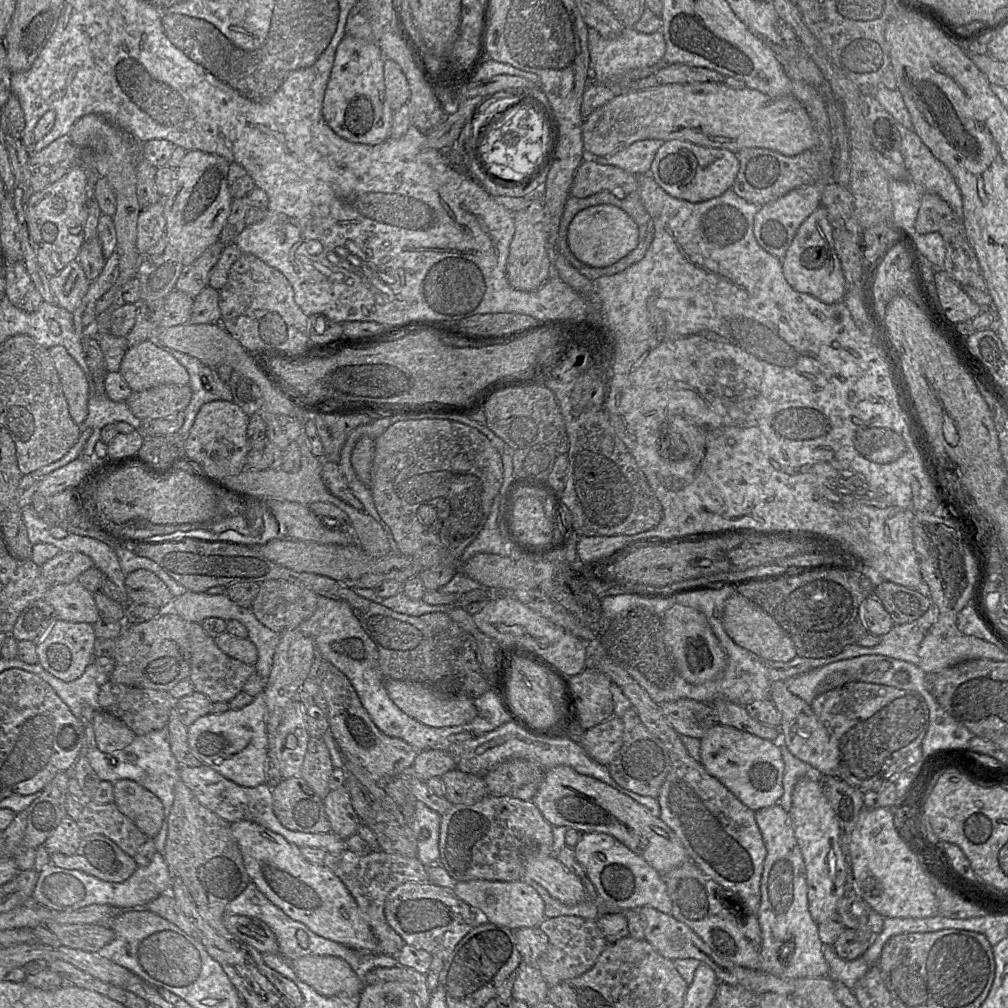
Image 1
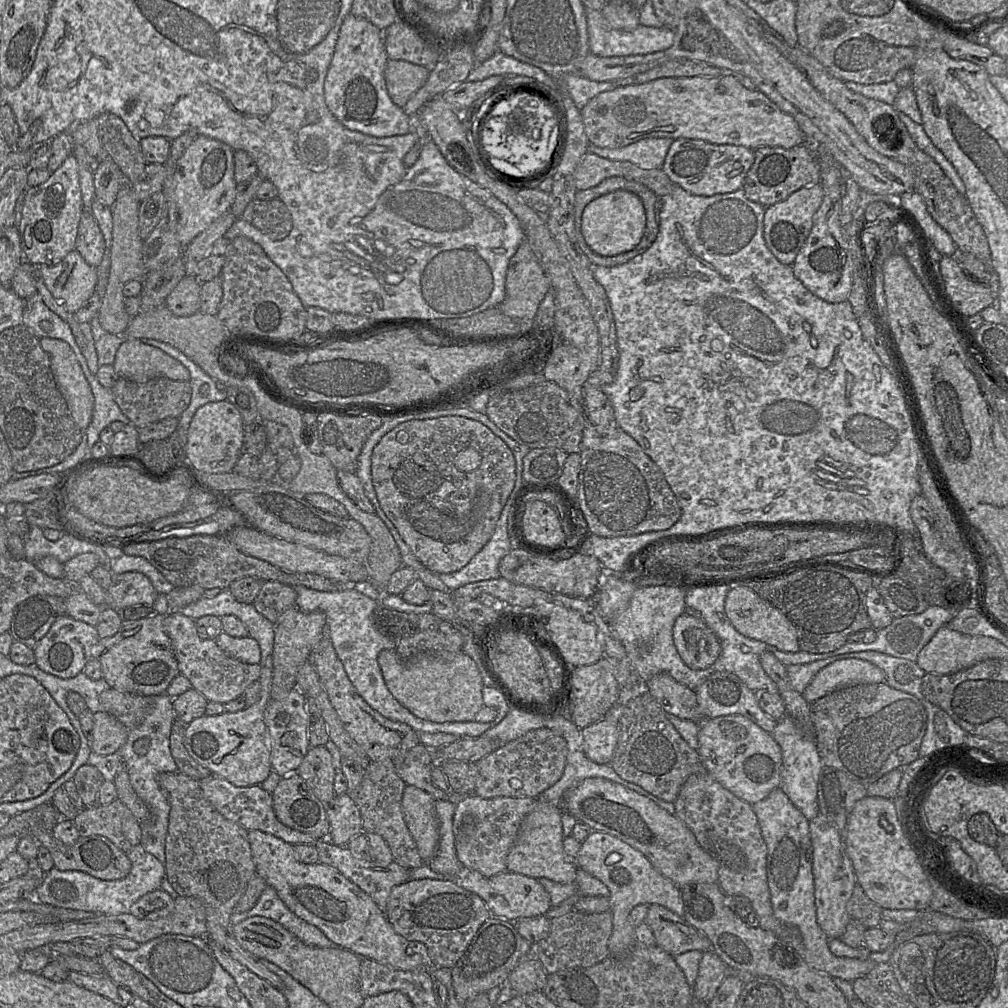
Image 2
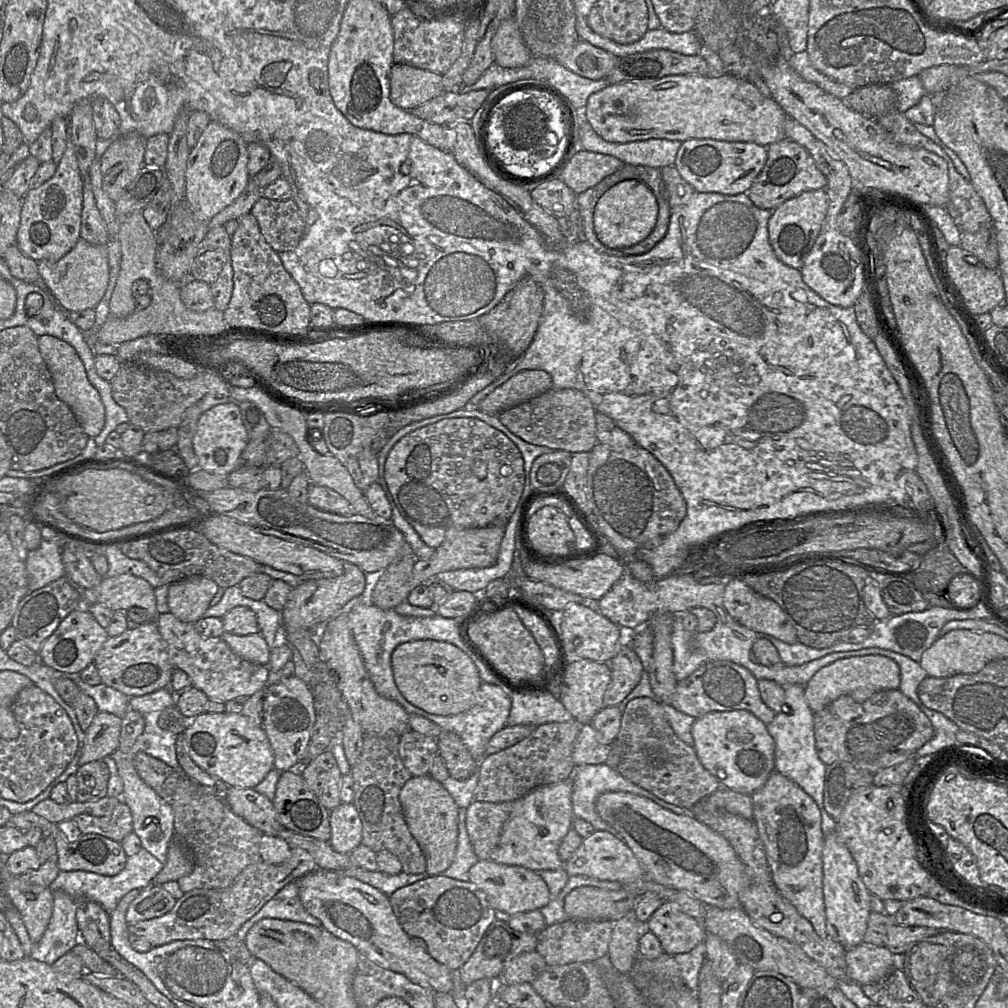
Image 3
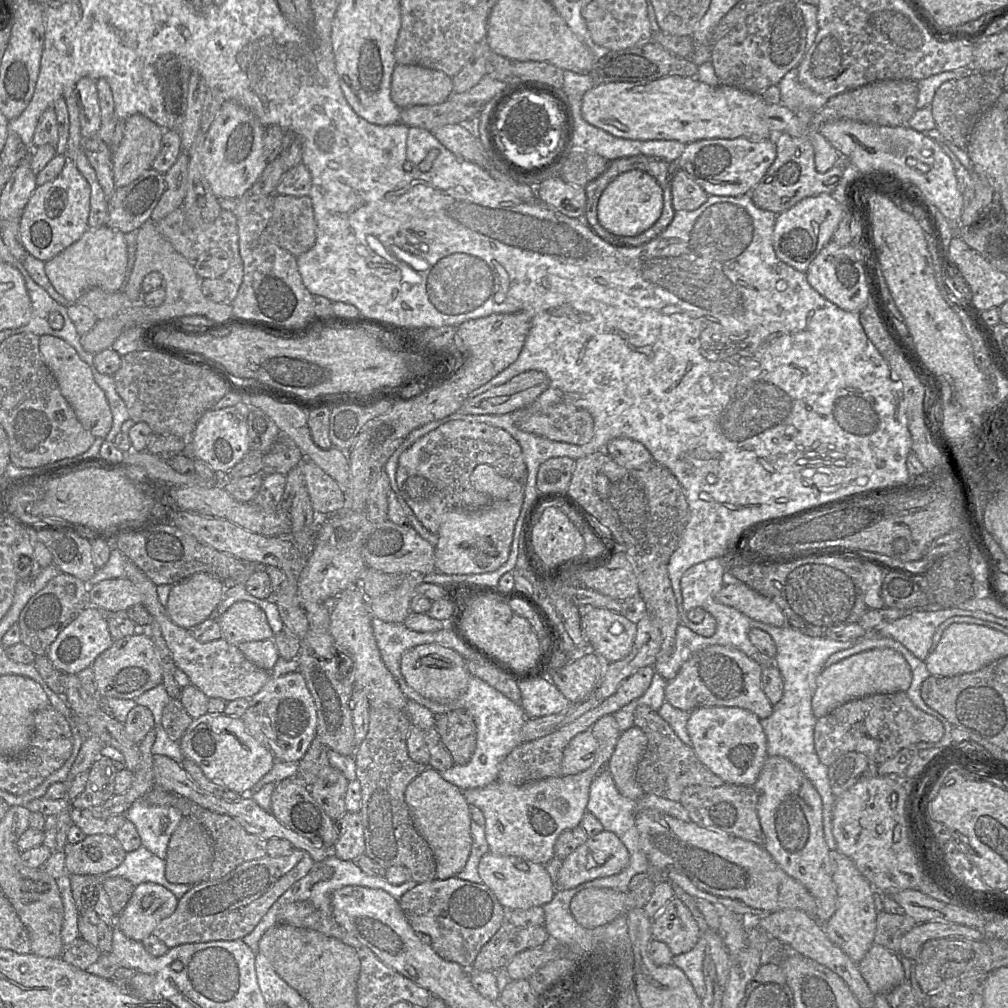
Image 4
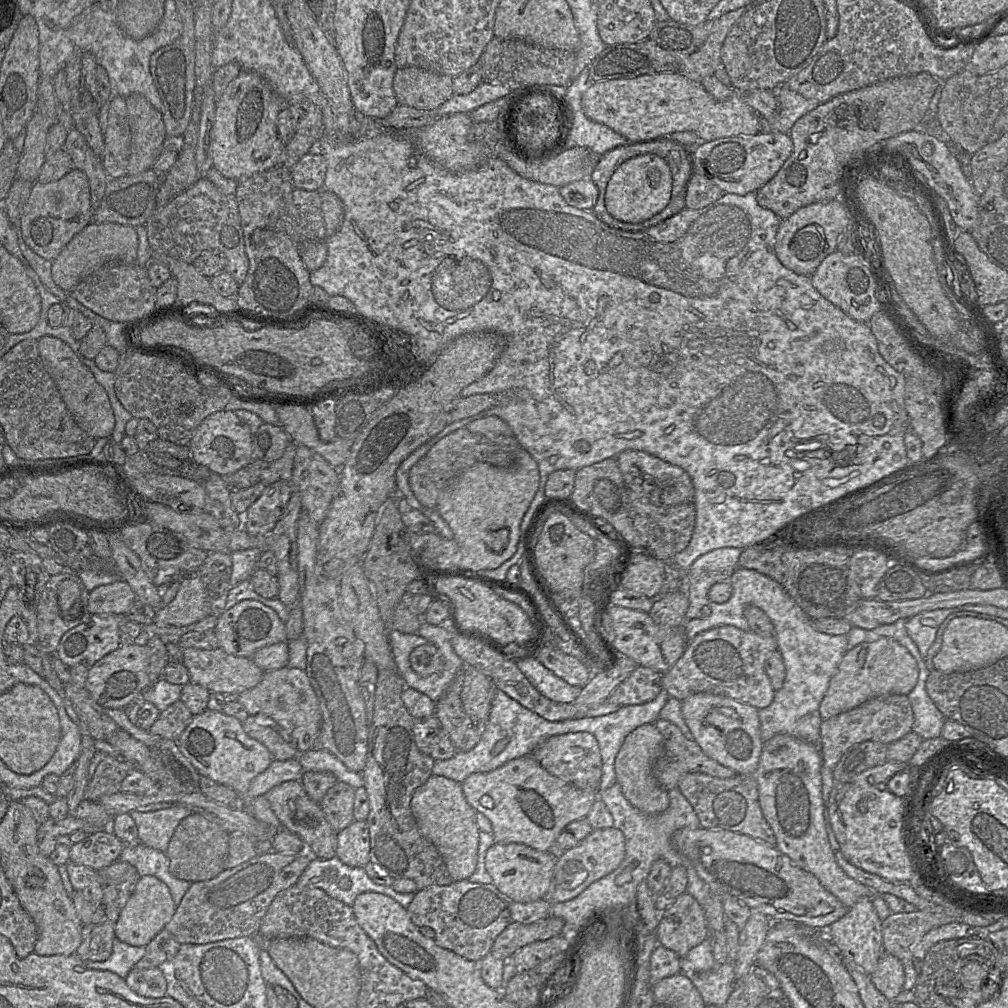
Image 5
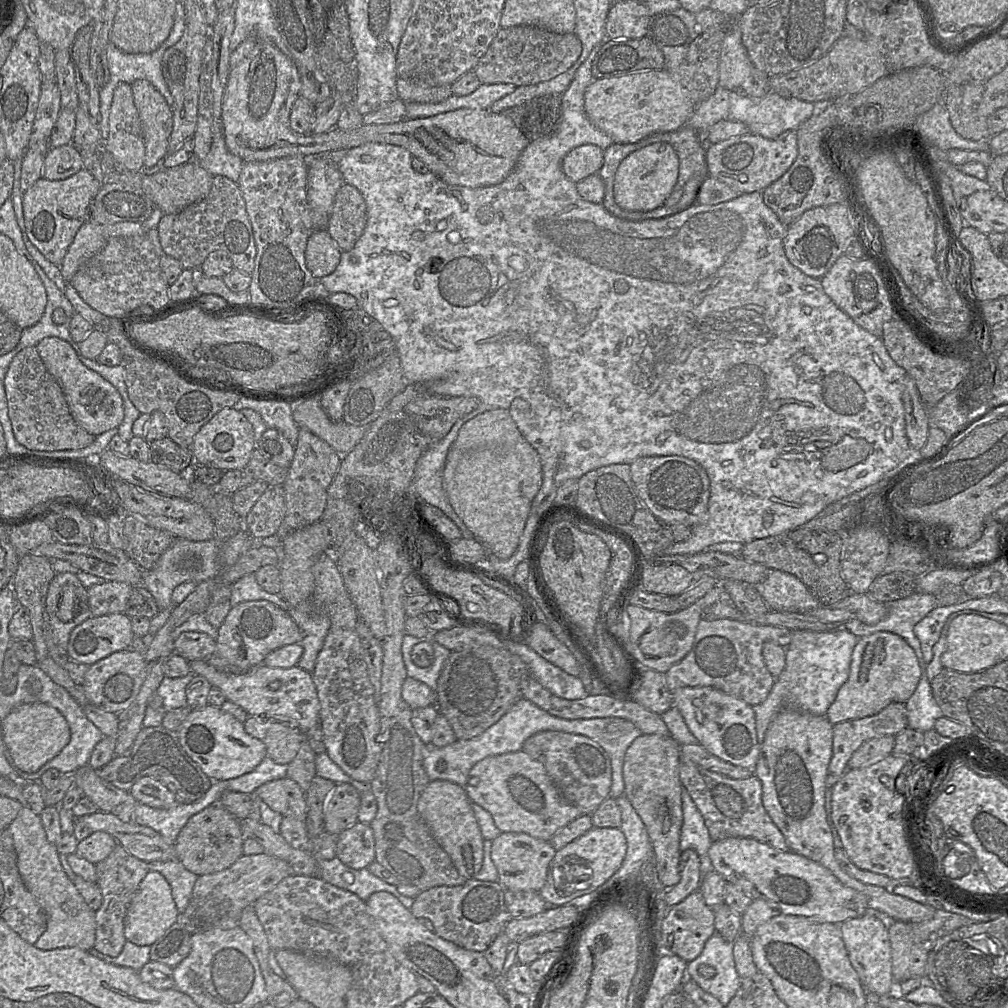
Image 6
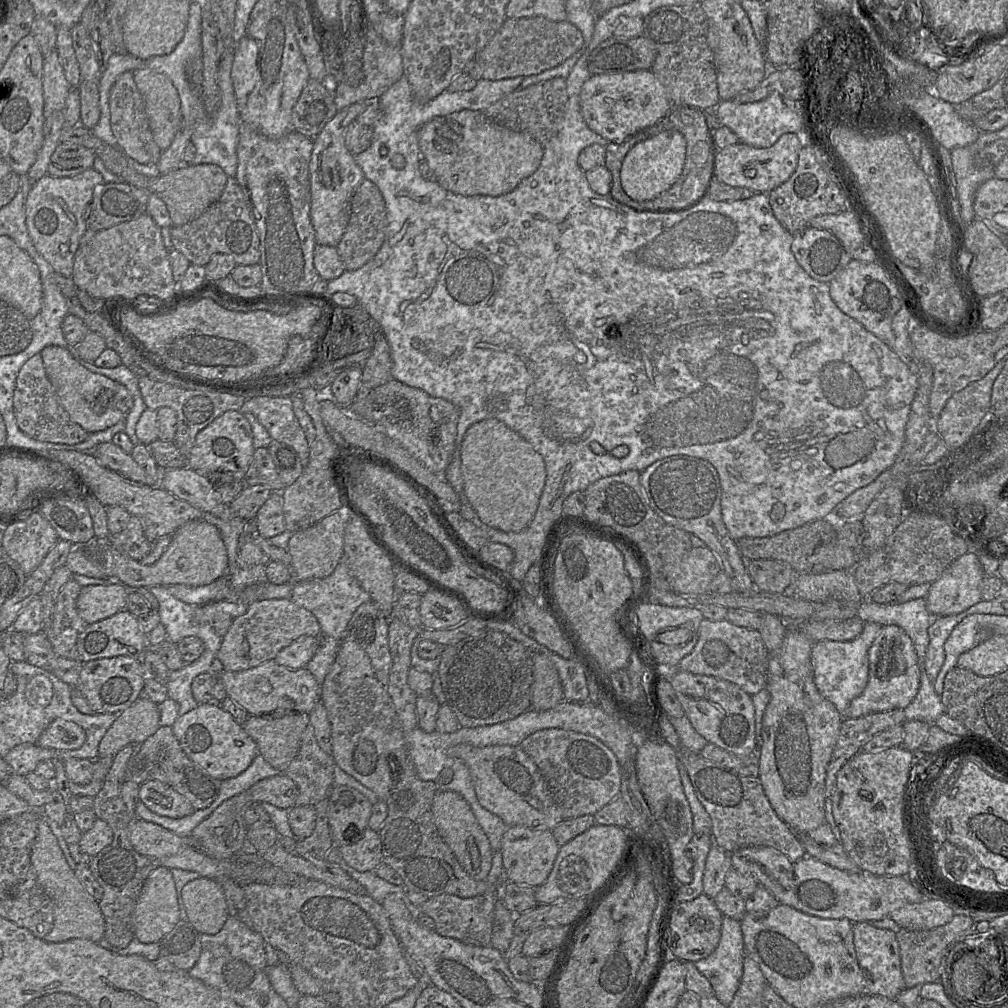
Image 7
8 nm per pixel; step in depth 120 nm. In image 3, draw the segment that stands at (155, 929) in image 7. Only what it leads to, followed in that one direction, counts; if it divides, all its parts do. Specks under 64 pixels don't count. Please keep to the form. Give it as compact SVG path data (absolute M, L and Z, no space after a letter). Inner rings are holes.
M150 885L129 904L126 921L129 925L160 917L176 904L176 899L159 885Z

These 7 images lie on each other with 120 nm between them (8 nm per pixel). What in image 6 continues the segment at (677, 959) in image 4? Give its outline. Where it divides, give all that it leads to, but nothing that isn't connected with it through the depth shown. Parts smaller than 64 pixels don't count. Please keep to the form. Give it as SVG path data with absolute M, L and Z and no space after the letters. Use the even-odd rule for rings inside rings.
M714 932L706 941L701 954L687 962L686 978L696 982L726 1007L741 984L733 958L733 942L726 941ZM701 965L712 966L715 969L715 975L710 979L701 977L698 973Z

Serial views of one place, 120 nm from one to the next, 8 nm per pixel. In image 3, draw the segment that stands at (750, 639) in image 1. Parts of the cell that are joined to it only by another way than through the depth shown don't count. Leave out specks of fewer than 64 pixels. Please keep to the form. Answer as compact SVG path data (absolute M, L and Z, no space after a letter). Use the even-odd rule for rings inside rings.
M741 580L725 584L723 605L740 625L773 636L787 644L798 642L796 631L779 605Z

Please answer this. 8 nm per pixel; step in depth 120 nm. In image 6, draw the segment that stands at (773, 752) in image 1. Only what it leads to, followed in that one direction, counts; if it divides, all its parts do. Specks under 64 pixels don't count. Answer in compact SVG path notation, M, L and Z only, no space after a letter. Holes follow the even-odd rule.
M682 687L672 693L674 705L689 730L709 753L744 768L753 769L756 766L760 744L752 706L712 687Z

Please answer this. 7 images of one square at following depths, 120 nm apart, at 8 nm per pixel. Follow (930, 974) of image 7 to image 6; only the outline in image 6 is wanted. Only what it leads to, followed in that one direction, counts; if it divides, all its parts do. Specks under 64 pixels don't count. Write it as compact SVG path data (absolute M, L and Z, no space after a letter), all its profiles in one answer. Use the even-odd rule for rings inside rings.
M936 910L933 917L921 922L895 921L888 928L891 944L892 974L896 983L902 983L911 978L926 977L926 965L929 952L936 941L954 930L974 923L968 917L944 910Z

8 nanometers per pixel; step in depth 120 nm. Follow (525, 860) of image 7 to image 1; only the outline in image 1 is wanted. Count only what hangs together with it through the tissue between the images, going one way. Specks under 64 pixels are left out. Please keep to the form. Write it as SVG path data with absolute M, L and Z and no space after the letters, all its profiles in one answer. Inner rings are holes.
M527 880L457 881L451 890L472 909L479 910L486 922L505 926L511 930L537 927L545 919L544 901Z

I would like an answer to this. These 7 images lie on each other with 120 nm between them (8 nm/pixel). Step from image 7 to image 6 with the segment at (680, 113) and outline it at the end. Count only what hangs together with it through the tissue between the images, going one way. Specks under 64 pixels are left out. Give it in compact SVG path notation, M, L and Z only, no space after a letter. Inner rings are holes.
M686 124L673 131L653 133L635 143L639 142L667 142L675 149L679 158L679 174L664 205L676 209L688 204L695 197L698 185L708 176L706 148L695 130Z

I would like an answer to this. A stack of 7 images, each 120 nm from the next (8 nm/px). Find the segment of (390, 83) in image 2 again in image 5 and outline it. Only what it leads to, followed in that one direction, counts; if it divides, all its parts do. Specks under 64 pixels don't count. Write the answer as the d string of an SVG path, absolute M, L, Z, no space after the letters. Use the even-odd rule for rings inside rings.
M406 66L396 69L392 87L398 104L416 109L434 109L454 95L453 78Z

